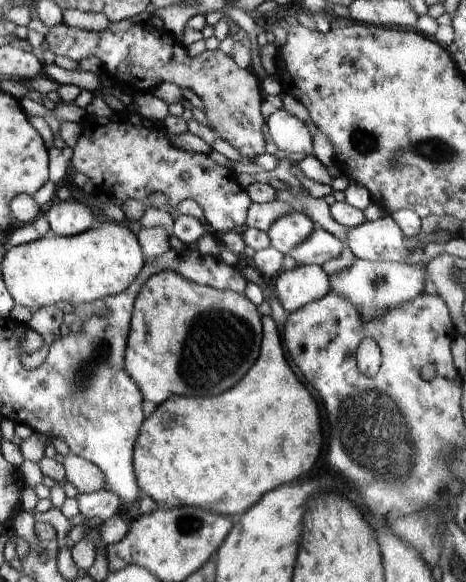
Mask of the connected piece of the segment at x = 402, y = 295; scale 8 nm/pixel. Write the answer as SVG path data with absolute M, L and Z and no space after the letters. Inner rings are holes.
M355 258L354 262L339 273L329 277L331 291L346 299L358 312L364 323L381 319L392 309L424 293L425 264L405 265L394 261L372 262Z

